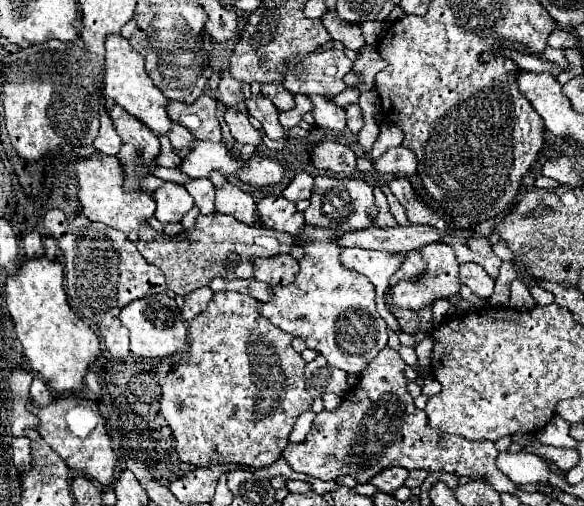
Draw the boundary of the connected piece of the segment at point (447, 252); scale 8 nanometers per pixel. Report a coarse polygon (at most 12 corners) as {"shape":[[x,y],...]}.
{"shape":[[445,243],[425,245],[423,273],[389,289],[395,307],[421,311],[461,287]]}

